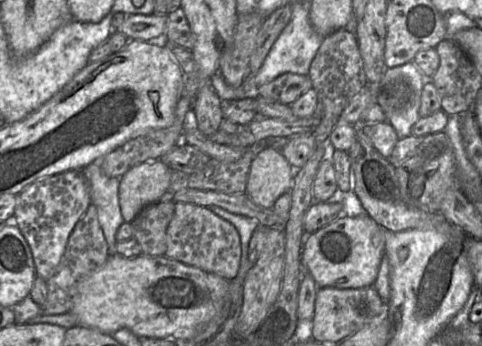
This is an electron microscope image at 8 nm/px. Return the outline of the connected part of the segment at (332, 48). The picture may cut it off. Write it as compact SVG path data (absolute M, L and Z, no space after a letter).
M346 28L326 36L311 63L308 75L325 108L320 123L312 131L318 145L330 136L343 110L367 84L356 36Z

